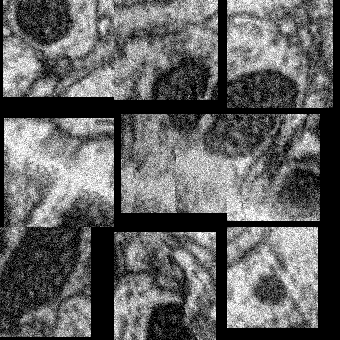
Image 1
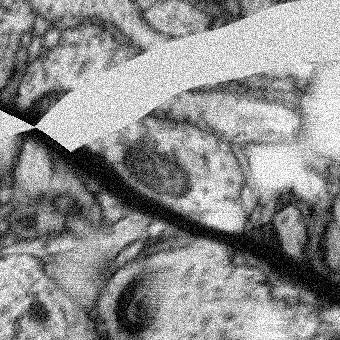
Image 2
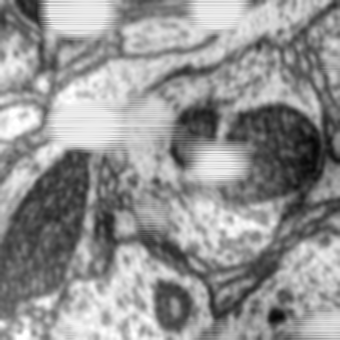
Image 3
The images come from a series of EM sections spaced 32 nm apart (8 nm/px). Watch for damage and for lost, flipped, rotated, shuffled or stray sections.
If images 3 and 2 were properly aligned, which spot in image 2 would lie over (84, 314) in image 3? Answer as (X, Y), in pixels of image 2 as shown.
(241, 294)

